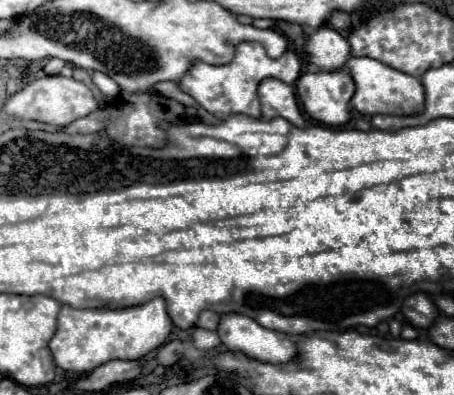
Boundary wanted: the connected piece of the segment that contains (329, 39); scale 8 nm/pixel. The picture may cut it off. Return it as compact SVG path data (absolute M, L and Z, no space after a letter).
M322 25L308 35L304 51L308 53L310 63L318 65L320 69L340 69L350 57L346 37L328 25Z

